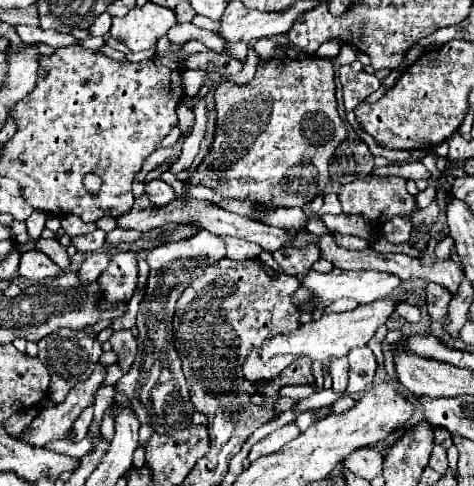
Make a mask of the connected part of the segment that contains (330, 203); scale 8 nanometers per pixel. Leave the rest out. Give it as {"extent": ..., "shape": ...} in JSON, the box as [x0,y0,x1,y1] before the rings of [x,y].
{"extent":[318,193,340,215],"shape":[[[325,193],[324,197],[324,206],[319,210],[318,214],[324,215],[326,212],[328,214],[338,214],[340,212],[340,200],[338,200],[338,196],[335,193]]]}

